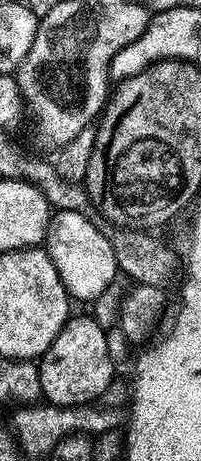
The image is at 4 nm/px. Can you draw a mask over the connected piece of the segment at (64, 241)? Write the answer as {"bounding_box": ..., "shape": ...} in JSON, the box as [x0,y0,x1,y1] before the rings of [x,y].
{"bounding_box":[44,211,119,300],"shape":[[[54,211],[46,230],[44,250],[52,265],[56,265],[56,273],[60,273],[60,281],[71,300],[100,299],[111,290],[114,278],[119,278],[116,253],[112,253],[109,234],[101,231],[95,220],[84,217],[84,213]]]}

